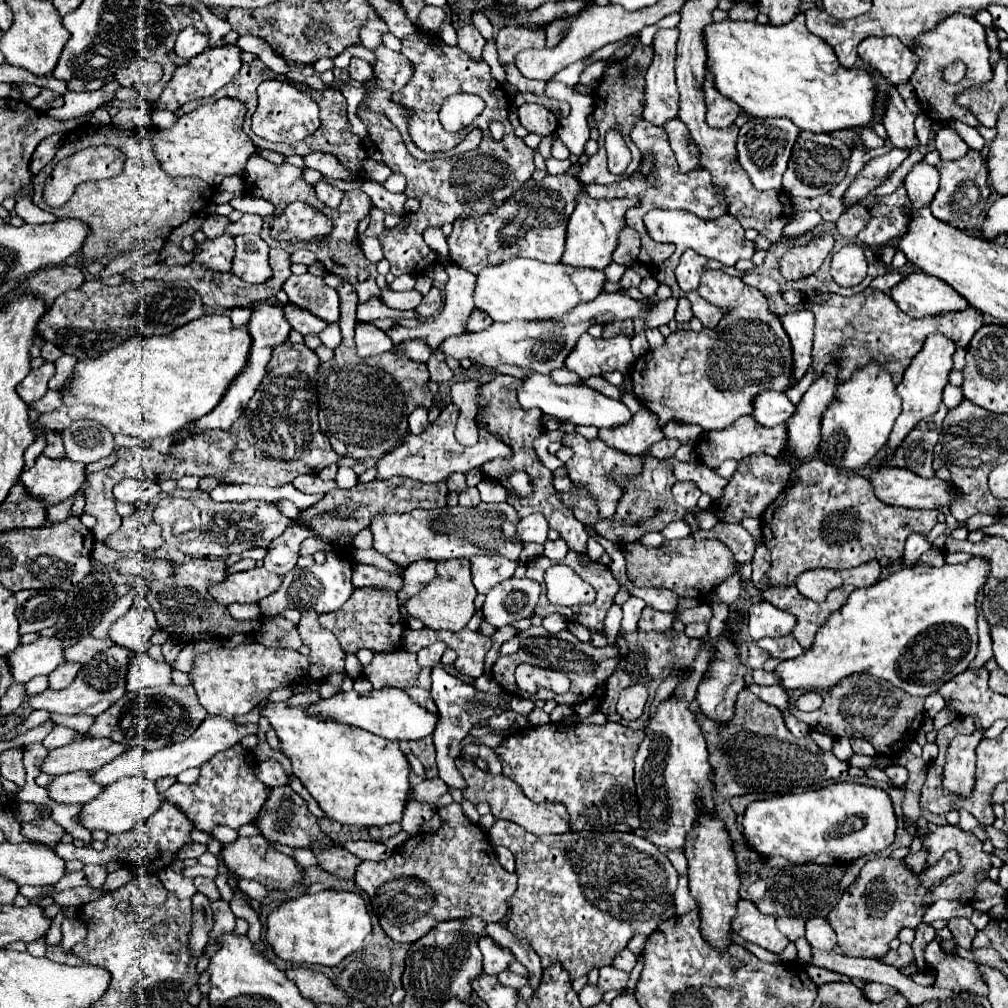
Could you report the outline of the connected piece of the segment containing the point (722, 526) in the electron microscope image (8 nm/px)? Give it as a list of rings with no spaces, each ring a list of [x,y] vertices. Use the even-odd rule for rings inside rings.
[[[718,522],[712,530],[698,530],[694,536],[694,540],[702,540],[702,538],[716,538],[722,540],[732,552],[738,564],[750,562],[756,550],[756,544],[752,540],[752,536],[748,534],[748,530],[738,524],[738,522]]]

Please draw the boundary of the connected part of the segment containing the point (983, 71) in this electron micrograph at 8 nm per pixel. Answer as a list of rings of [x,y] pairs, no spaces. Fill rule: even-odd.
[[[960,14],[948,16],[934,30],[922,34],[916,48],[912,48],[912,50],[918,54],[920,66],[912,74],[910,84],[916,90],[916,98],[922,106],[922,112],[932,122],[960,120],[970,126],[980,126],[980,122],[966,108],[960,108],[954,104],[954,92],[960,92],[962,88],[984,84],[984,82],[992,80],[992,64],[990,64],[992,48],[988,48],[988,42],[986,42],[986,28],[970,16],[960,16]],[[956,60],[962,60],[966,64],[966,80],[960,80],[958,84],[952,86],[944,80],[944,70],[950,64],[954,64]]]

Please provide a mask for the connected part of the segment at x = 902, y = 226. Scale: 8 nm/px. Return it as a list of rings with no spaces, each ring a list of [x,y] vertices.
[[[900,186],[894,194],[880,198],[870,208],[872,218],[868,226],[858,234],[858,240],[868,248],[880,248],[890,240],[900,238],[904,232],[908,232],[908,224],[912,220],[908,216],[908,204],[910,200],[904,186]]]

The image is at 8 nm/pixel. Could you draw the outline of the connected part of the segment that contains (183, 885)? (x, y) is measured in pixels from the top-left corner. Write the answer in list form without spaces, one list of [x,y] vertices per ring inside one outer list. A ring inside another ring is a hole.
[[[166,868],[164,872],[158,872],[156,876],[162,880],[162,884],[168,888],[168,892],[176,894],[178,898],[192,898],[194,892],[196,892],[196,886],[194,886],[194,880],[192,878],[186,878],[182,874],[176,874],[170,868]]]

